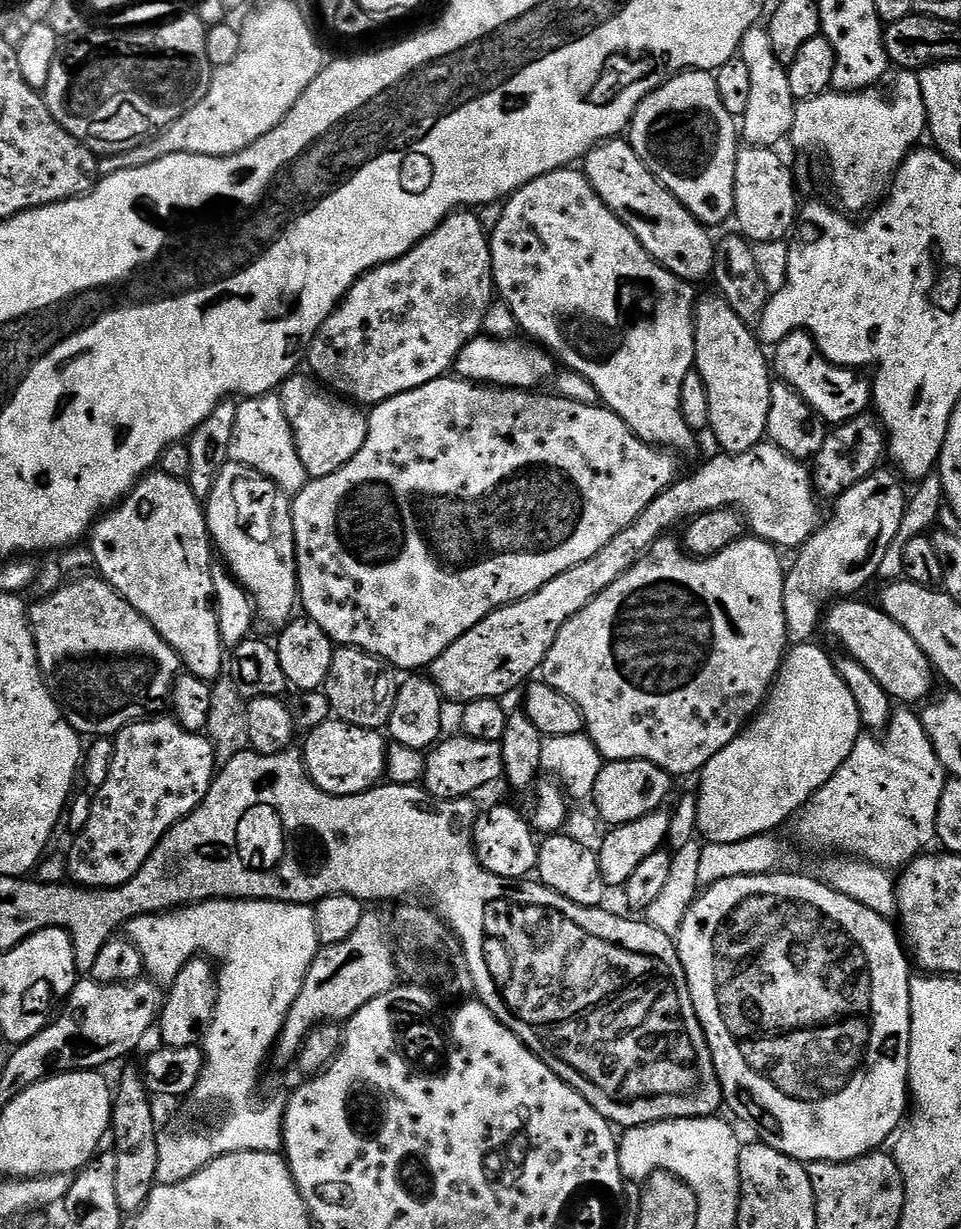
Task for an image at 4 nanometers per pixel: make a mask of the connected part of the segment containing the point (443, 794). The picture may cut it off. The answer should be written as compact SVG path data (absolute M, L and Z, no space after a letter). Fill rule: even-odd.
M463 734L441 739L424 757L422 787L439 800L462 800L475 797L487 784L498 781L504 774L502 746L498 742L482 742Z

